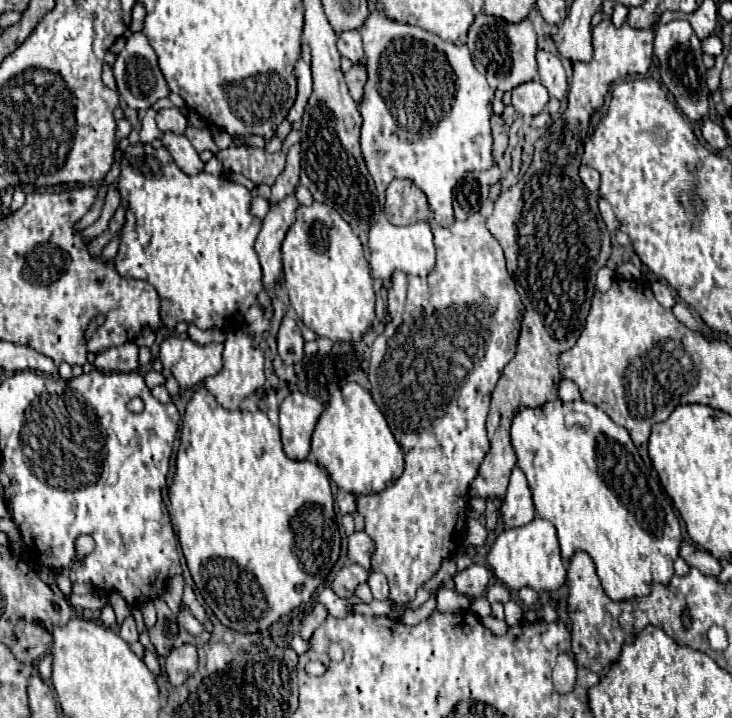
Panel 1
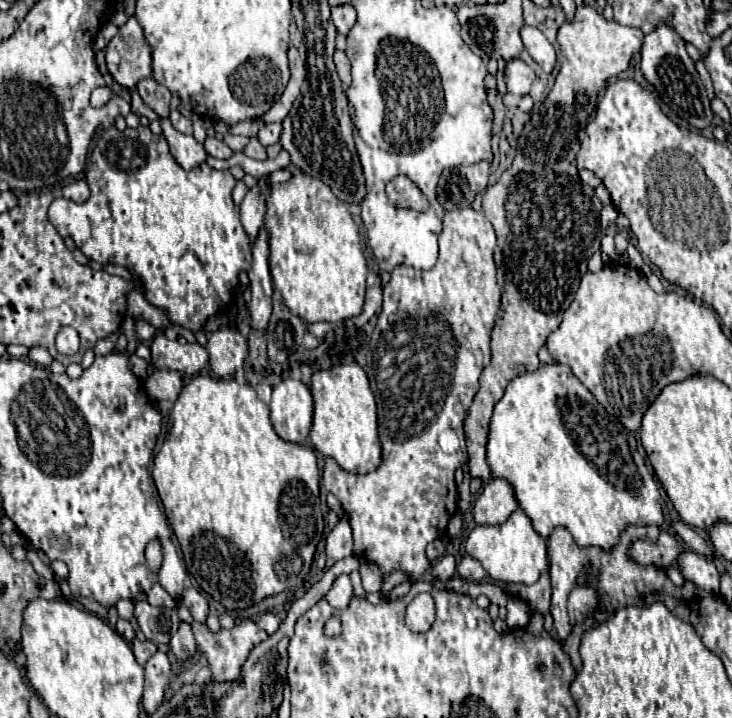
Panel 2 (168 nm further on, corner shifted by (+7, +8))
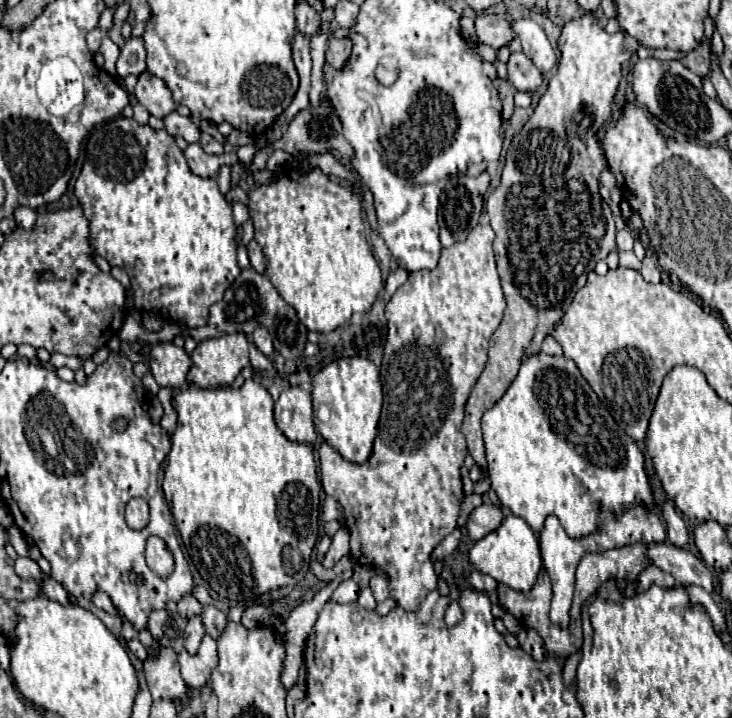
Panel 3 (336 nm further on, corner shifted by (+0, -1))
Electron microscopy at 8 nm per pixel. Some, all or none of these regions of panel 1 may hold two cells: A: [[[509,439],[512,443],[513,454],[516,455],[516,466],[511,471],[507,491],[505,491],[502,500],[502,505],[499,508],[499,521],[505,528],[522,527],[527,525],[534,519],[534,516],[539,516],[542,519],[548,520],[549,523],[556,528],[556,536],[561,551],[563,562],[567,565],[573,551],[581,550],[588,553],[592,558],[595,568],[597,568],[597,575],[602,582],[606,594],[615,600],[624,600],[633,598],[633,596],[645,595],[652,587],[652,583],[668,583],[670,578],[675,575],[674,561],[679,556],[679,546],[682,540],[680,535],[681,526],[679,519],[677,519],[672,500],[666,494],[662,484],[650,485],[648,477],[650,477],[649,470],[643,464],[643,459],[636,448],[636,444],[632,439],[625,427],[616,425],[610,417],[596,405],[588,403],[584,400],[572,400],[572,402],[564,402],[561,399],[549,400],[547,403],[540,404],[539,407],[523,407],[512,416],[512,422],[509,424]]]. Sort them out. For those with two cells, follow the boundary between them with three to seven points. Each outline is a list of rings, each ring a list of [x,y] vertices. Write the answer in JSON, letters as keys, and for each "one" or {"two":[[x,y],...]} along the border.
{"A":{"two":[[516,466],[523,473],[527,481],[527,486],[531,493],[532,506],[537,515]]}}

